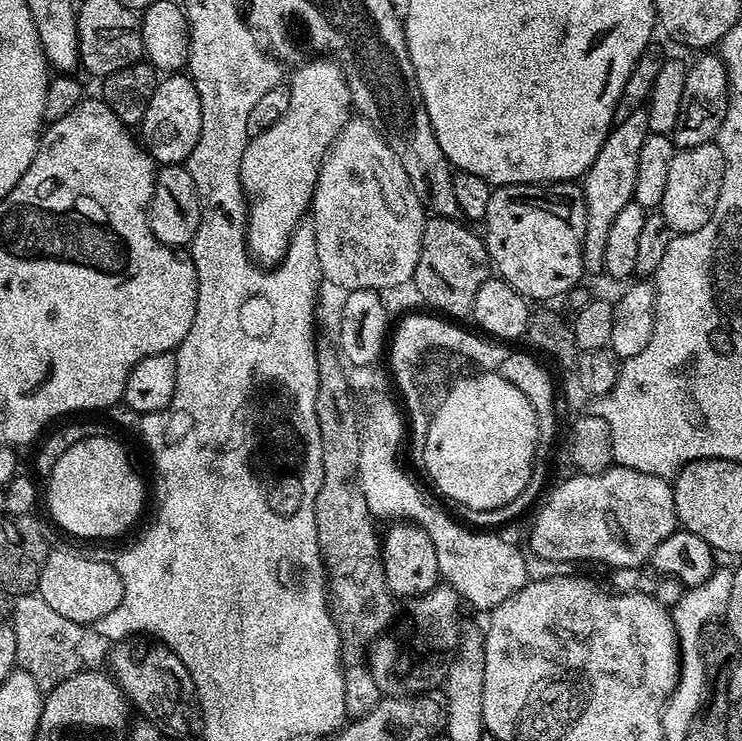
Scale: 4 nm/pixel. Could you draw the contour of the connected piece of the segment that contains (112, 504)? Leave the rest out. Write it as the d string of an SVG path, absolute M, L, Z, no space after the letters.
M111 435L91 436L66 450L46 477L48 512L56 524L84 540L108 540L120 536L144 508L144 484L128 461L124 448Z

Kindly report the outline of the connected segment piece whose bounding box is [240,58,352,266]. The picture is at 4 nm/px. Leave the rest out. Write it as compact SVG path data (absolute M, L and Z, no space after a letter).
M313 58L299 65L293 72L296 73L292 76L292 84L287 85L290 94L290 106L286 106L286 114L282 114L282 118L278 118L278 122L274 122L274 126L270 126L270 130L251 137L246 147L244 147L244 153L240 159L240 187L243 188L245 197L247 197L246 239L248 241L248 255L260 266L275 266L283 260L284 255L288 252L288 244L292 241L292 233L296 231L296 227L305 219L306 213L309 211L316 184L319 181L320 167L323 165L324 157L338 138L339 132L347 126L350 119L350 109L352 108L352 99L350 98L348 83L344 77L344 70L335 60L331 58Z

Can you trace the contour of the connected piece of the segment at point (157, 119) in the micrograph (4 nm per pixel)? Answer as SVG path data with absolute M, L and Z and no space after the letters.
M168 74L157 83L138 132L143 147L157 165L187 162L194 146L198 146L198 134L202 134L202 102L191 75Z

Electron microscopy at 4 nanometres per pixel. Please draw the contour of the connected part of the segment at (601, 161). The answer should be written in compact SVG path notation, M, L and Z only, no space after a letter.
M647 111L630 114L626 122L616 124L609 132L602 150L598 150L598 158L582 177L586 202L586 230L580 256L584 259L584 267L589 273L604 272L606 238L610 234L614 217L622 210L622 206L633 200L634 182L638 182L638 153L642 150L642 142L646 142L649 135Z

